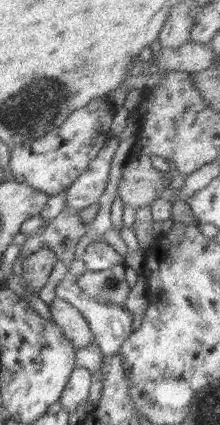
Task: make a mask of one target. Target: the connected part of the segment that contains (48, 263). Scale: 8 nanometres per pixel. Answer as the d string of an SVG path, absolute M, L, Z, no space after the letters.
M41 247L23 260L22 277L31 291L39 294L47 283L56 261L55 254L49 247Z

